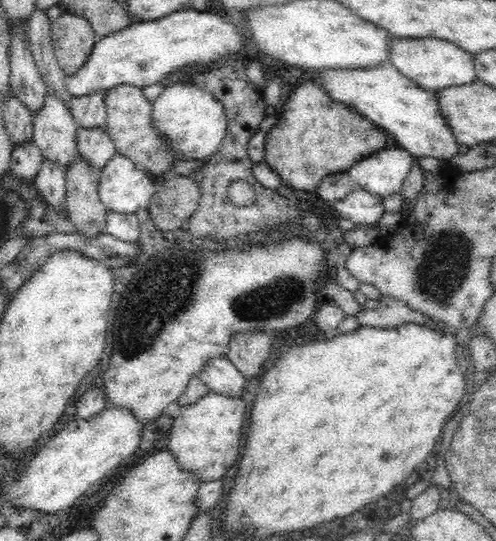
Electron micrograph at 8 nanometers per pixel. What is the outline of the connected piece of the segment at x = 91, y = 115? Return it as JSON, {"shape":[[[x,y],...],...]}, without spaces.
{"shape":[[[95,91],[87,96],[74,97],[69,103],[76,124],[82,128],[103,128],[107,120],[104,95],[106,91]]]}

